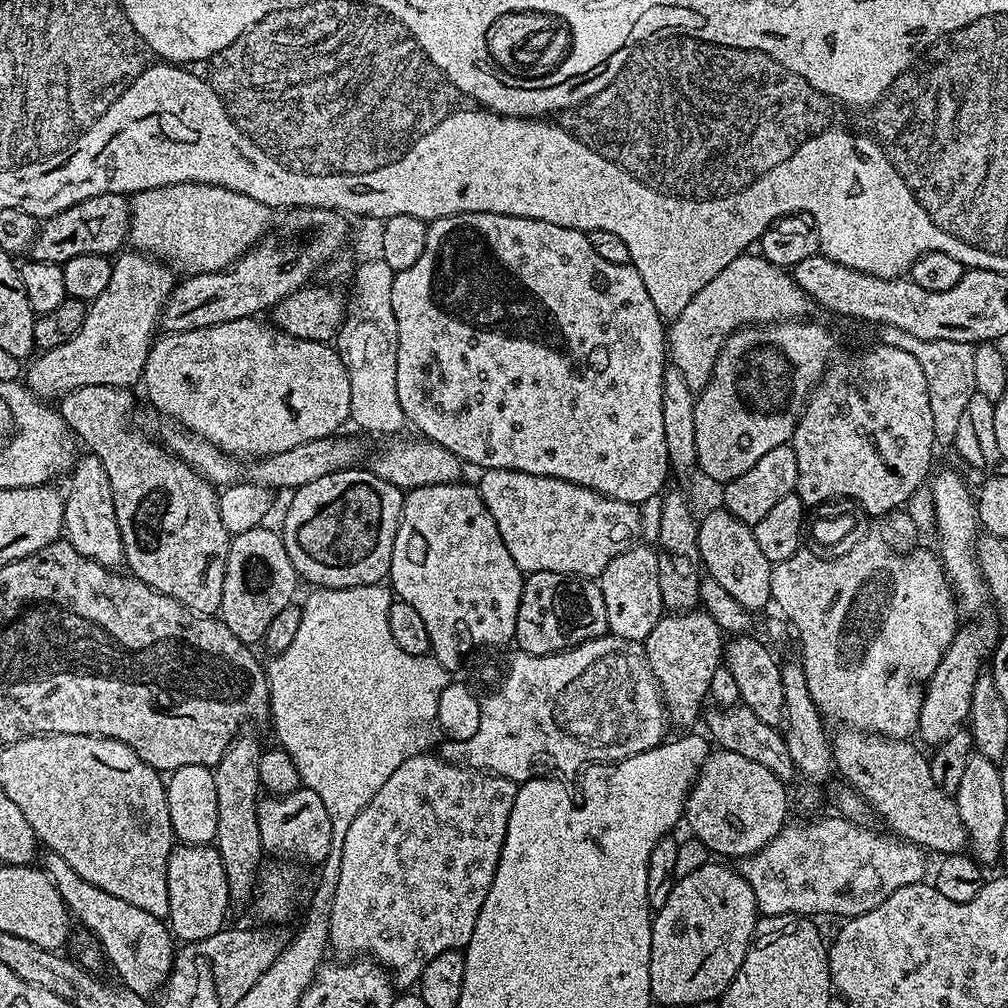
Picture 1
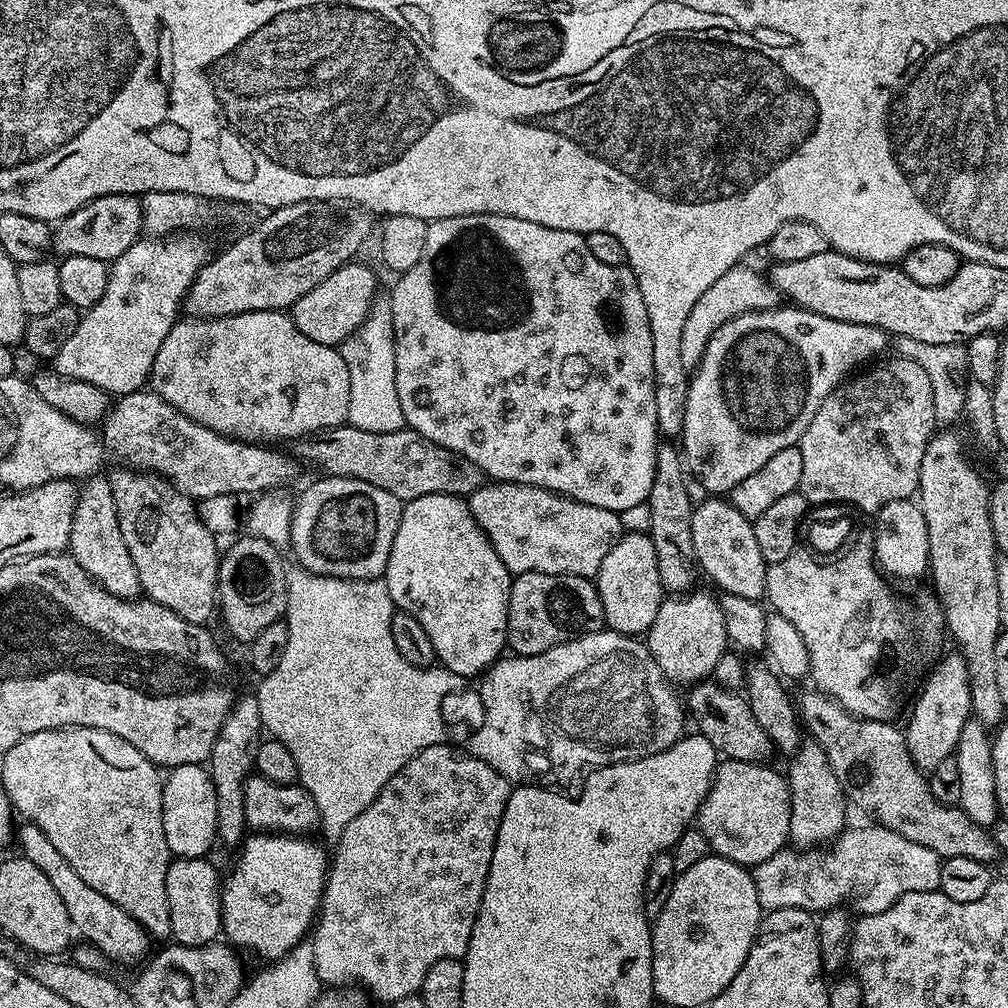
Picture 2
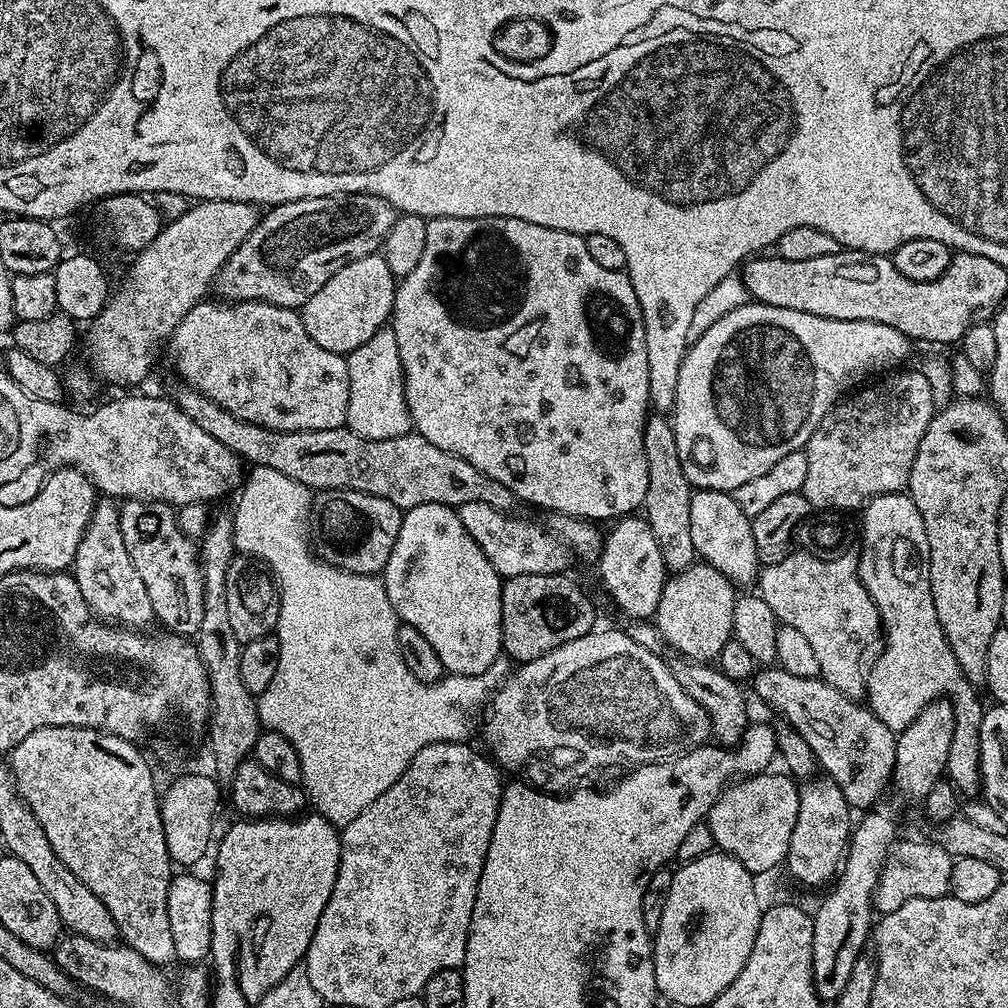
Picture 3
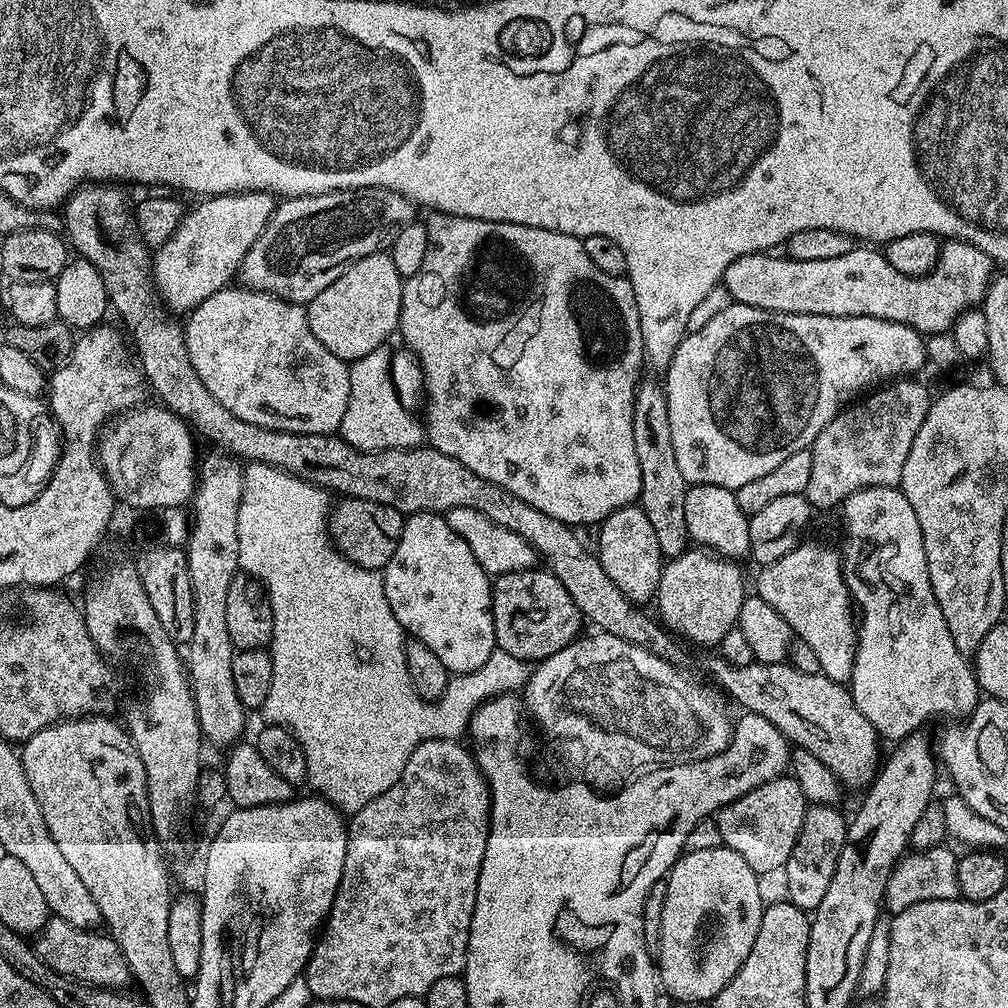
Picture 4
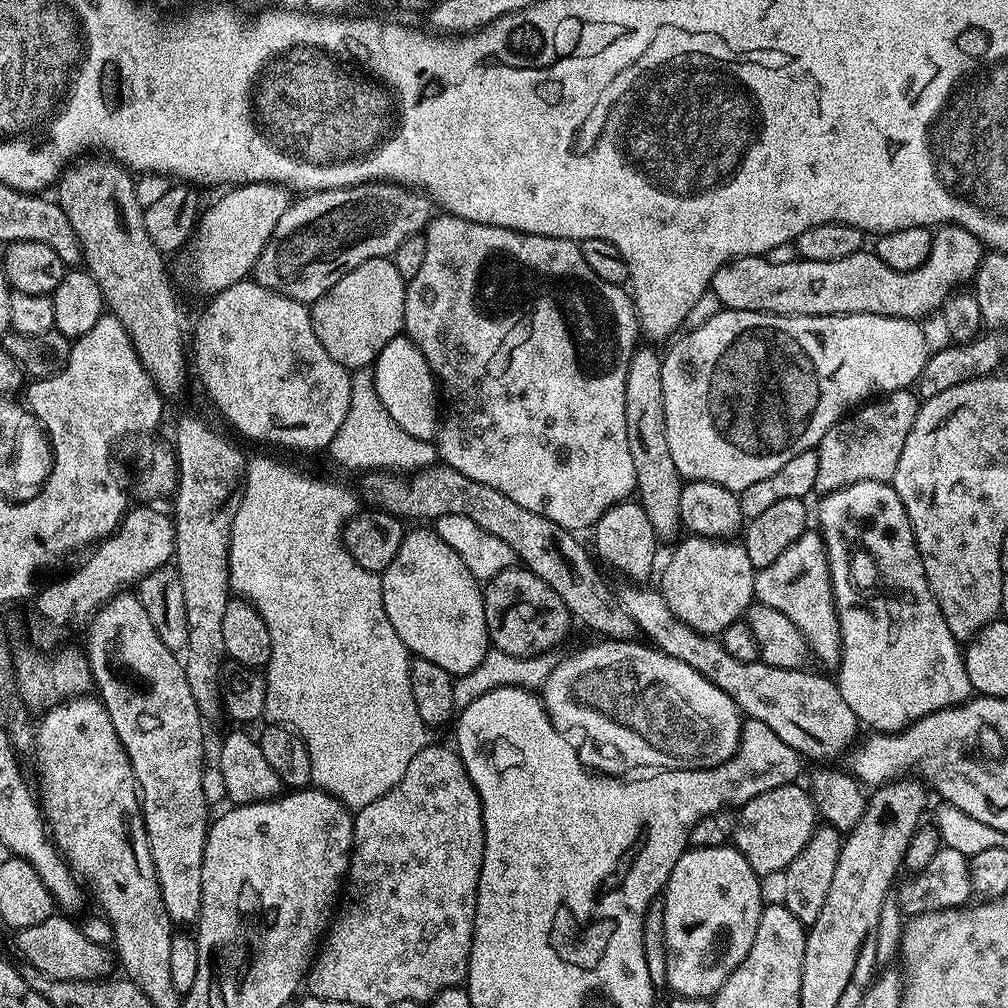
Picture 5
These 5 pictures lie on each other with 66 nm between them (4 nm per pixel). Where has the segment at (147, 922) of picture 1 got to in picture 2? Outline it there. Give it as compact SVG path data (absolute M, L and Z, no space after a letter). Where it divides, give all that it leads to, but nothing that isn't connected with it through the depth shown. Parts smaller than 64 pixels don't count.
M27 822L21 825L21 828L20 825L18 828L18 840L20 836L20 844L24 847L21 848L22 855L30 862L34 862L34 866L38 866L42 874L46 874L54 890L58 890L58 898L66 902L66 914L70 914L73 929L77 933L81 932L84 935L81 937L93 948L97 948L109 961L117 960L120 964L132 964L140 959L143 961L149 955L148 943L150 943L150 937L143 926L133 920L130 913L122 910L122 906L114 906L114 902L110 902L106 894L98 894L94 886L86 886L86 882L82 882L78 874L74 874L70 862L66 862L66 858L62 858L62 854L54 850L50 838L46 838L46 834L38 830L38 826Z

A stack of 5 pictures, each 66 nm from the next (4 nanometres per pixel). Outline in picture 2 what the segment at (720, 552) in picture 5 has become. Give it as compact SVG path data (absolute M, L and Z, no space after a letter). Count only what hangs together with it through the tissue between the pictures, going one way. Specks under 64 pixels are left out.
M689 590L665 598L660 604L658 618L654 618L646 633L648 653L667 680L676 686L707 681L714 666L718 666L718 658L722 658L722 654L730 648L719 599L708 592L696 591Z

